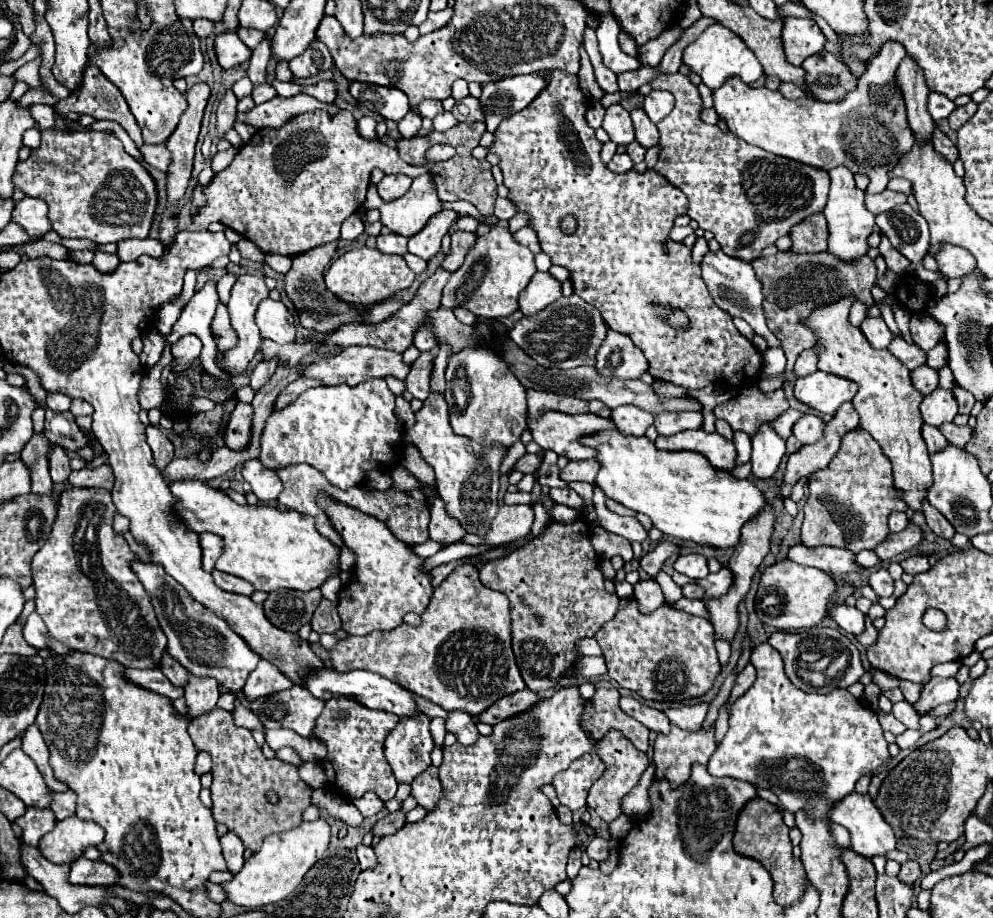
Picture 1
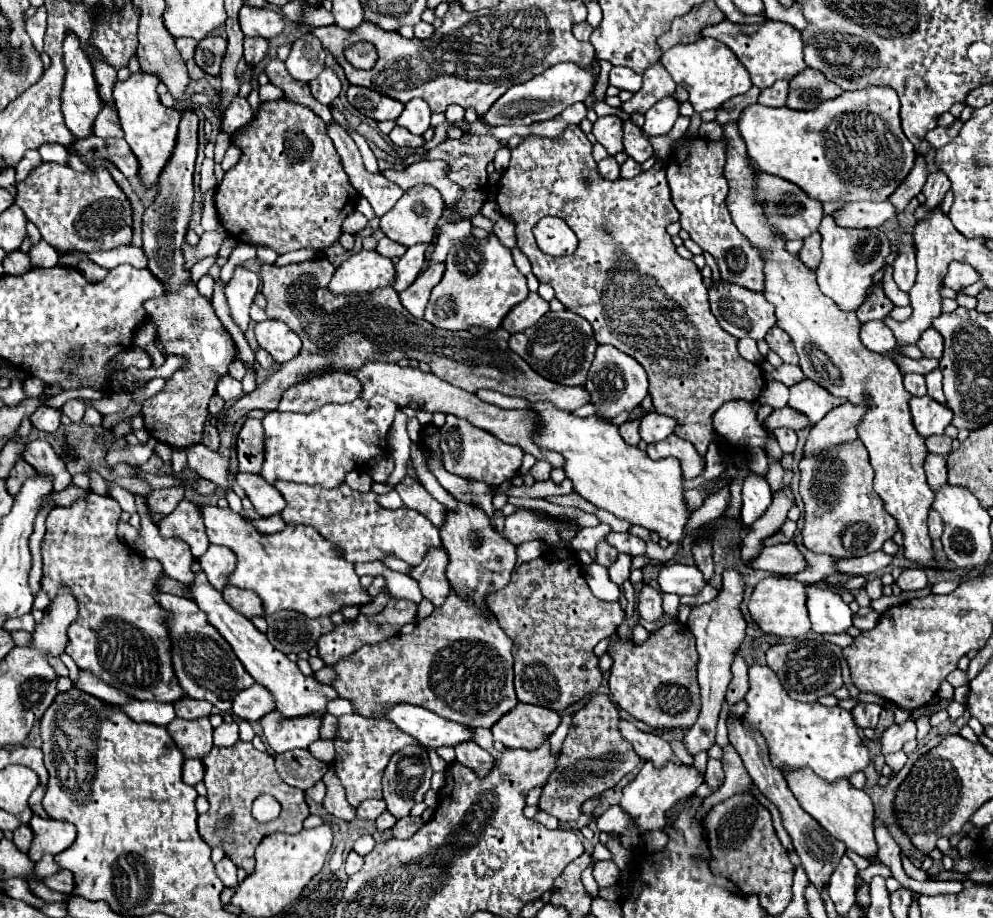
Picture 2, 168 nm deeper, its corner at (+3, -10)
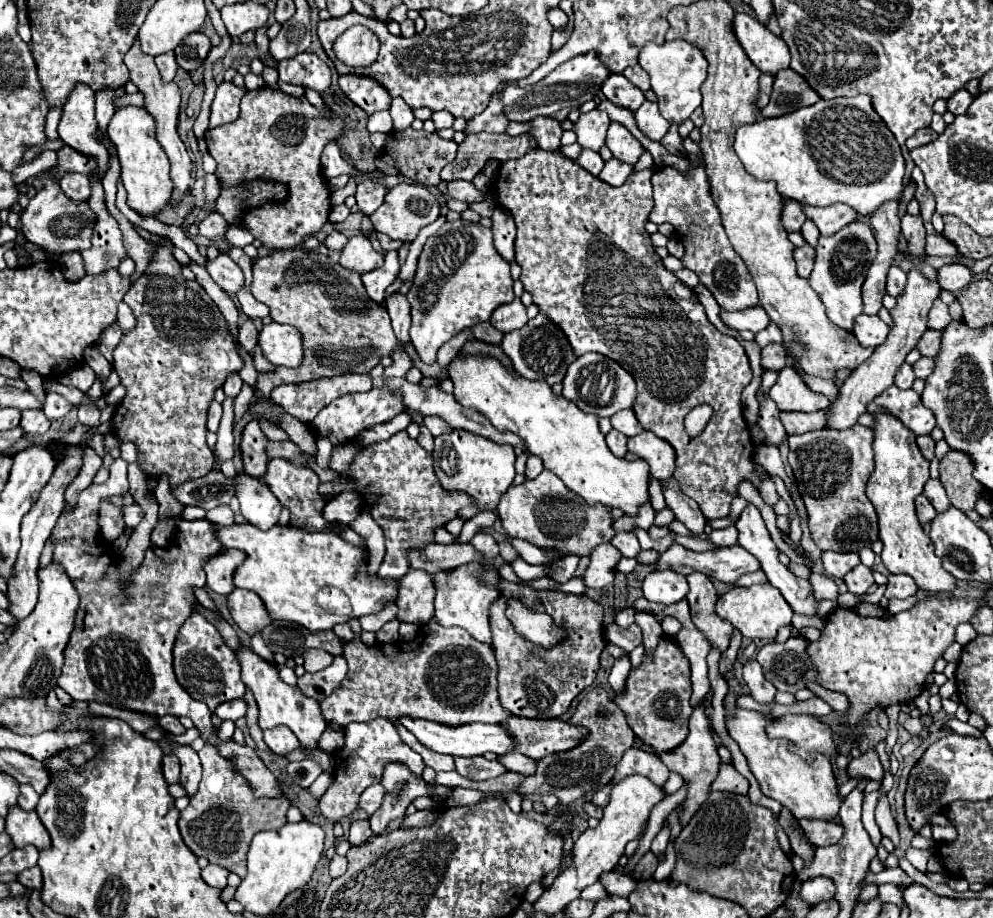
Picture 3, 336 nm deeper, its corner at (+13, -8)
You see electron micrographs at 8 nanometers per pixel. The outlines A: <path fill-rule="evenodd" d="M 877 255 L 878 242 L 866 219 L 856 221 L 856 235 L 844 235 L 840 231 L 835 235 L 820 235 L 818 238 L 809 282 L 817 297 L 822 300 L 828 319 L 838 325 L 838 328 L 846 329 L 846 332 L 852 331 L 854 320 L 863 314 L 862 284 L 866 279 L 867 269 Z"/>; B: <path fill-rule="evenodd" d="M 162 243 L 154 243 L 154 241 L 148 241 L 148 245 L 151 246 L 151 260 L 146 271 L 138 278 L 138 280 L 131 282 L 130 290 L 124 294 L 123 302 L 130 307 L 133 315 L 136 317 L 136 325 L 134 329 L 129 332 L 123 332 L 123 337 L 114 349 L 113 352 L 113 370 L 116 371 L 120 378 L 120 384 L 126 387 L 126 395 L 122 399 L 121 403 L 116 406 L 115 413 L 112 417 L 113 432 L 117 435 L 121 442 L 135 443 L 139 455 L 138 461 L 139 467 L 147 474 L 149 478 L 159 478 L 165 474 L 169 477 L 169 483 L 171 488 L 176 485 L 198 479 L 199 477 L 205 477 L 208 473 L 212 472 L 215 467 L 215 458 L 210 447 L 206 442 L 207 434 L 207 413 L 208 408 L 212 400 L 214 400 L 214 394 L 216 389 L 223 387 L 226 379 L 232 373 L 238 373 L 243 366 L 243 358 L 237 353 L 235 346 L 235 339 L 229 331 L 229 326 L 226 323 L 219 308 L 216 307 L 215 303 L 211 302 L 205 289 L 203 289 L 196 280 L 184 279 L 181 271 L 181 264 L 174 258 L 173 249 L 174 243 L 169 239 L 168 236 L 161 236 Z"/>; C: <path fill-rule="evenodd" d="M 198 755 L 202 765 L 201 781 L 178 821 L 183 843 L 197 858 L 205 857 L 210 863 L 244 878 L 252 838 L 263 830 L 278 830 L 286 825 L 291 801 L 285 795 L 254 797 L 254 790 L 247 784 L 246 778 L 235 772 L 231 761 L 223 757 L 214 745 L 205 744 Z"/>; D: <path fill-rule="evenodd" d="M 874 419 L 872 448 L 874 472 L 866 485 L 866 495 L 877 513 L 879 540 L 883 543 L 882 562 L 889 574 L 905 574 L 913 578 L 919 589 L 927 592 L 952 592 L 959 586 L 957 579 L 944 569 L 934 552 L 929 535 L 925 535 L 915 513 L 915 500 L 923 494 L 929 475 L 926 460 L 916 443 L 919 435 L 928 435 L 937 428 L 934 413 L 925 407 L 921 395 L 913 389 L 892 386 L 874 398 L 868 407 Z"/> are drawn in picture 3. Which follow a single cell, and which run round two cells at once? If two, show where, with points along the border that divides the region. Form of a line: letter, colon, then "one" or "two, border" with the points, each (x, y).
A: one
B: one
C: one
D: two, border (871, 412), (878, 409), (886, 409), (916, 436)

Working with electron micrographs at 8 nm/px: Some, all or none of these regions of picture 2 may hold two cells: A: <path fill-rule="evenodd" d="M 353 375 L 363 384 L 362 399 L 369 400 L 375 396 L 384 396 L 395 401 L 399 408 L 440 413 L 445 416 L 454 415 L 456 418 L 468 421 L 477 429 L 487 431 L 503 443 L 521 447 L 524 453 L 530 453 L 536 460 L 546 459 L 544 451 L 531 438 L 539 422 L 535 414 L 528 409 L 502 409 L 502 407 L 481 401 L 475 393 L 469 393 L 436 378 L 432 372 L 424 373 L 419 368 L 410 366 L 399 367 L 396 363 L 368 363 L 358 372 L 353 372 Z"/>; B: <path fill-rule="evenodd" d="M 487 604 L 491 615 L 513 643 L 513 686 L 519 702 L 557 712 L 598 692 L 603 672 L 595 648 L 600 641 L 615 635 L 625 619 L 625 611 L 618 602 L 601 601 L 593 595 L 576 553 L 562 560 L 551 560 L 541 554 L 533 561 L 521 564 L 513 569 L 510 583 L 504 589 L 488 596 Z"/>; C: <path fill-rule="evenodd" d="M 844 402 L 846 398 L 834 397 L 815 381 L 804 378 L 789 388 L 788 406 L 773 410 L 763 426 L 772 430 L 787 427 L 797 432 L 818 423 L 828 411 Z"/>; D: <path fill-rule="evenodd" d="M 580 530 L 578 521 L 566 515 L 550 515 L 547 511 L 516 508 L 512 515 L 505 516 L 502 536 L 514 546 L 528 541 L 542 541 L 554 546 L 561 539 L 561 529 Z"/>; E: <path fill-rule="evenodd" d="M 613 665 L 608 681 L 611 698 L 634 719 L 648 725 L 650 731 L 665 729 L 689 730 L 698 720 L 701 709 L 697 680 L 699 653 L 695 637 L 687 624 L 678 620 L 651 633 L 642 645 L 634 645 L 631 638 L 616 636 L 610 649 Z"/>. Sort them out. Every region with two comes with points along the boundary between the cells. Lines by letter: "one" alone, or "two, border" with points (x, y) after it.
A: one
B: one
C: two, border (788, 406), (799, 410), (812, 424)
D: one
E: one

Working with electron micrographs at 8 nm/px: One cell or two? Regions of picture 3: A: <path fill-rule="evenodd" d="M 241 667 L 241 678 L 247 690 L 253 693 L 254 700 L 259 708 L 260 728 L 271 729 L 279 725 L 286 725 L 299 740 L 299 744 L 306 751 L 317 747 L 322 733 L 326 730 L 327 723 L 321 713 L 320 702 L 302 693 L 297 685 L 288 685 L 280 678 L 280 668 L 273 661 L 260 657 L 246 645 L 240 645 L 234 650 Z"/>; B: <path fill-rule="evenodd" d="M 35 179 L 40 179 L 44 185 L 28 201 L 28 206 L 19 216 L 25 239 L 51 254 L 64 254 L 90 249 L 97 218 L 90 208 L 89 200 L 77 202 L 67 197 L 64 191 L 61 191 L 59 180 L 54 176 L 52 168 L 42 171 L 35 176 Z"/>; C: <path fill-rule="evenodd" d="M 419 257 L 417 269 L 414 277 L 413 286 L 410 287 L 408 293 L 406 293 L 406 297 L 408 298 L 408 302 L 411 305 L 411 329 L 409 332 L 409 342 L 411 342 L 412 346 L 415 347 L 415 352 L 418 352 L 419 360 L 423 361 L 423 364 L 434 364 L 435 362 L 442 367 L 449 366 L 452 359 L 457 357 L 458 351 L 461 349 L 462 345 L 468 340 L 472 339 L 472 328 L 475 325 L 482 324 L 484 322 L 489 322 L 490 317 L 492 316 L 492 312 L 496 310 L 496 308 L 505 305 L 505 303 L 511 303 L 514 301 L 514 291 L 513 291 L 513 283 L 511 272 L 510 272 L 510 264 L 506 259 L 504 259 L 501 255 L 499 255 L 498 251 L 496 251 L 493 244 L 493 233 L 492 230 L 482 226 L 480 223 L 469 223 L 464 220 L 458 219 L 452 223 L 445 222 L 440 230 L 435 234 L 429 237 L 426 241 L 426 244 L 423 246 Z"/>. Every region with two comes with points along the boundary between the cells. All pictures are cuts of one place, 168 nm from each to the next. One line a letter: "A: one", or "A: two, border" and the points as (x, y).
A: one
B: one
C: two, border (471, 328), (467, 326), (452, 336), (435, 353), (436, 361)

